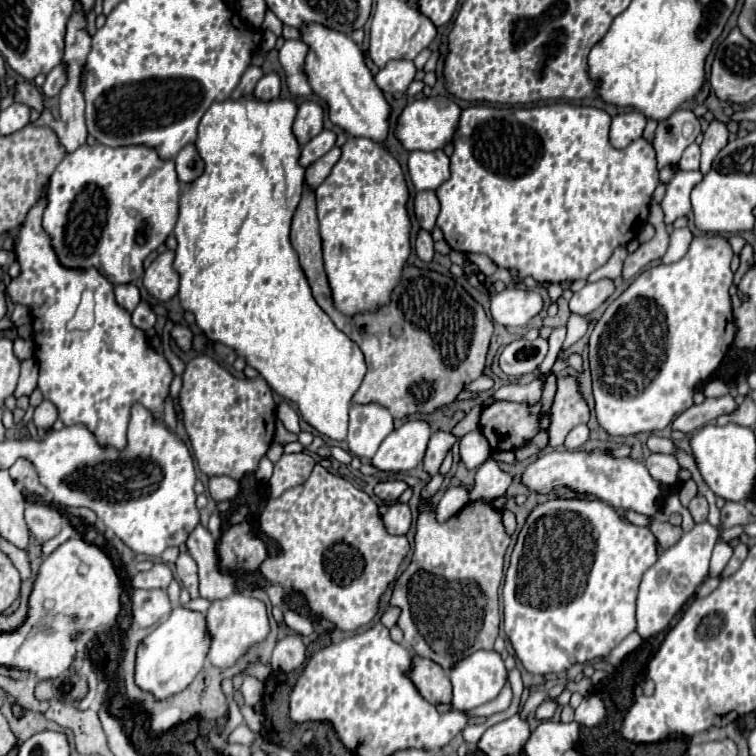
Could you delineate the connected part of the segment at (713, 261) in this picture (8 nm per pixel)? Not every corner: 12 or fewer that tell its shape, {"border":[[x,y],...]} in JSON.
{"border":[[723,235],[643,271],[589,339],[599,425],[665,429],[735,339]]}

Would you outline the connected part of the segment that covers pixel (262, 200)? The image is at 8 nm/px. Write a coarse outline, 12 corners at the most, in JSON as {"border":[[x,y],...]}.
{"border":[[215,101],[179,299],[321,435],[361,349],[289,241],[297,105]]}

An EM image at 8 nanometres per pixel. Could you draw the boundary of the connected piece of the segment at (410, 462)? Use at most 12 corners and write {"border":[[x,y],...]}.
{"border":[[407,421],[373,457],[381,471],[409,471],[423,459],[431,425]]}

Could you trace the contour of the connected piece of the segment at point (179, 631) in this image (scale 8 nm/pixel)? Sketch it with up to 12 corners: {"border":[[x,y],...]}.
{"border":[[175,607],[141,641],[135,685],[181,693],[209,649],[203,613]]}

